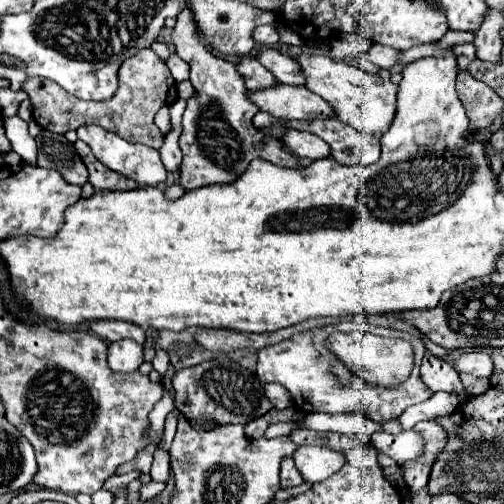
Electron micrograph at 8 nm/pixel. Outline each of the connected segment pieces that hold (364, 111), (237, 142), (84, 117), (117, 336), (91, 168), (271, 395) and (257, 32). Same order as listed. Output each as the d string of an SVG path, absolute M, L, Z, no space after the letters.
M300 55L298 61L306 75L306 87L316 95L320 95L322 99L326 99L334 107L342 123L368 135L388 131L388 125L396 115L396 91L398 91L398 87L390 79L370 75L354 65L346 65L340 61L336 63L334 59L324 55Z
M190 7L180 11L172 39L178 57L190 65L190 83L196 89L196 93L188 99L186 111L182 115L184 131L180 135L180 149L184 157L178 185L184 187L184 191L192 191L206 185L232 183L256 157L280 167L300 169L302 165L298 157L286 151L280 139L274 139L252 125L252 117L256 115L258 107L248 99L248 89L242 75L236 71L234 63L212 55L212 51L202 45Z
M152 49L138 51L134 57L126 59L118 71L118 91L108 101L82 101L72 97L68 91L60 89L54 81L30 77L24 81L22 89L28 93L32 101L32 117L34 121L48 131L66 133L70 129L78 129L86 123L96 123L126 141L142 143L154 149L160 149L164 143L164 135L154 125L154 115L160 107L168 105L168 99L178 99L176 83L170 75L170 69L164 61L160 61Z
M92 321L92 325L88 325L90 331L94 331L96 335L100 335L106 341L120 341L120 339L134 339L138 343L144 343L146 335L138 325L126 323L126 321Z
M80 139L76 141L76 151L88 169L88 181L94 185L94 191L130 191L130 189L140 187L136 181L132 181L120 173L112 173L108 167L104 167L100 161L96 161L96 157L88 149L88 145L84 145L84 141L80 141Z
M266 383L264 391L276 409L286 409L290 405L290 393L280 383Z
M258 25L252 31L252 39L256 47L276 47L278 45L278 31L272 25Z

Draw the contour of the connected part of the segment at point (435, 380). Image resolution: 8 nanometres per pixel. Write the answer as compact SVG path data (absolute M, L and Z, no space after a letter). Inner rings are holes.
M430 351L422 359L420 367L422 381L432 389L432 391L446 391L446 393L458 393L460 401L468 399L468 393L464 391L464 385L456 373L456 369L444 361L434 357Z

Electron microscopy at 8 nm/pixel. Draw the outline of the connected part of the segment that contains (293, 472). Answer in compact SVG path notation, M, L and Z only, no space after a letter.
M286 457L286 459L282 461L282 469L280 469L280 483L282 483L282 487L294 487L294 485L304 483L302 475L300 475L300 473L298 473L298 469L294 467L292 457Z

